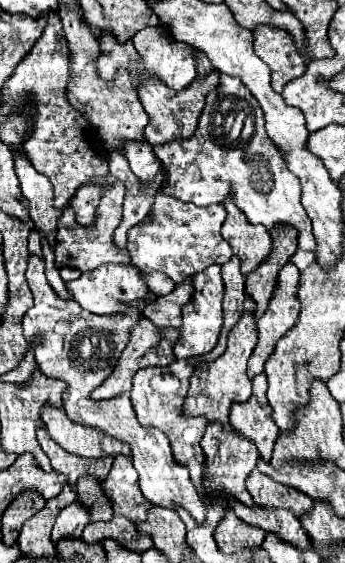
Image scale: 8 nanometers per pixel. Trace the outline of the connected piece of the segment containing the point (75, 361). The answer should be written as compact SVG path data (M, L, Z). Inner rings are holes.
M37 256L29 258L27 282L33 292L35 306L23 318L23 334L29 344L33 344L33 340L39 338L39 342L33 344L39 370L51 378L61 378L69 384L69 388L63 392L63 408L67 416L73 422L95 426L105 434L121 442L127 442L131 446L133 466L139 472L139 486L149 502L167 508L175 508L175 504L179 504L187 508L191 516L201 520L199 516L205 516L205 506L189 478L189 472L179 464L175 464L169 438L161 434L161 430L153 430L153 428L145 430L145 426L137 422L135 410L129 402L129 394L119 394L113 400L97 400L97 402L89 398L89 394L97 386L101 386L101 382L111 374L113 366L117 364L121 350L129 342L129 332L139 318L139 310L127 310L125 314L105 314L105 316L89 314L75 300L63 300L57 296L55 290L51 290L45 278L45 264ZM83 336L85 336L85 354L81 348Z

